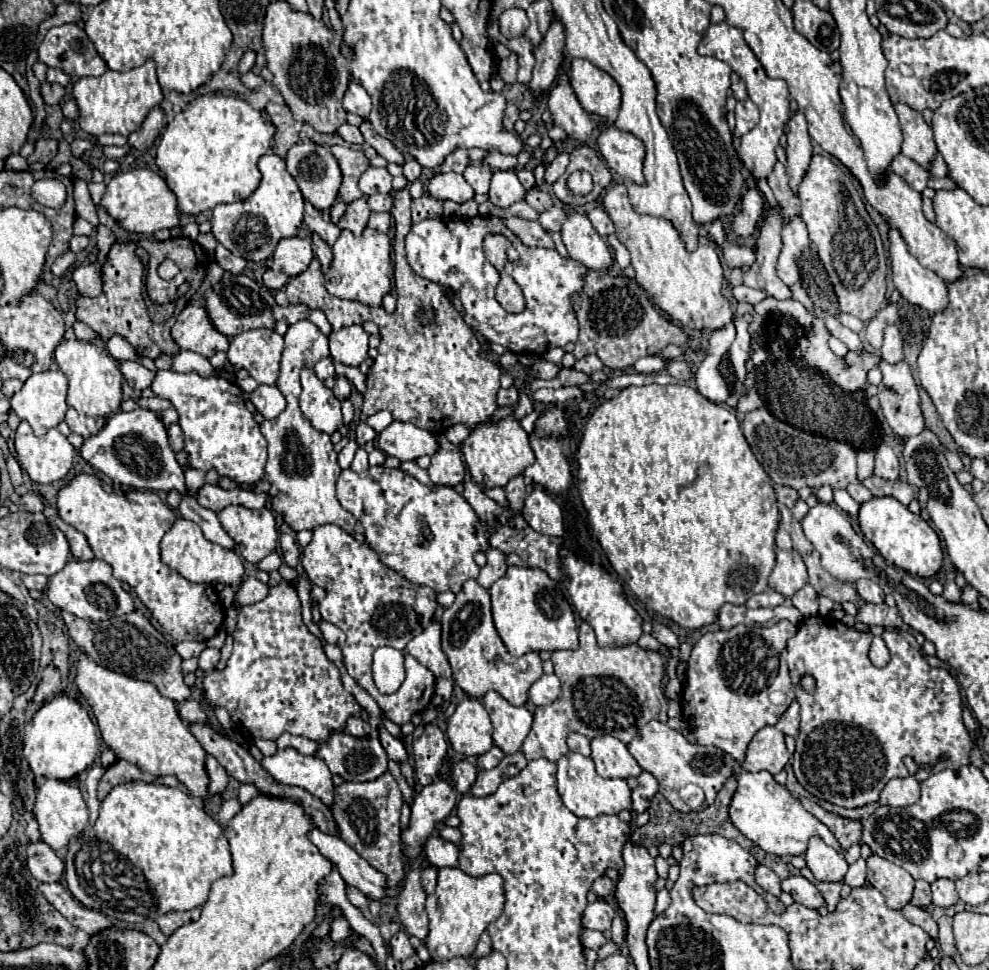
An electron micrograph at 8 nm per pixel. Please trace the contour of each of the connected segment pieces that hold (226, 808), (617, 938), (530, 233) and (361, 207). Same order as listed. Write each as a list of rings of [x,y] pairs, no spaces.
[[[226,800],[218,812],[218,822],[224,826],[236,812],[240,810],[240,802],[238,800]]]
[[[616,916],[612,920],[611,925],[612,940],[615,943],[622,945],[625,942],[625,928],[626,924],[621,916]]]
[[[504,218],[504,224],[526,244],[526,246],[542,246],[542,248],[554,248],[552,236],[542,230],[538,222],[530,222],[524,218]]]
[[[364,198],[354,200],[354,202],[348,204],[346,214],[338,220],[338,228],[340,230],[350,230],[352,234],[362,234],[362,230],[366,228],[368,216],[370,216],[370,208],[368,208],[366,200]]]

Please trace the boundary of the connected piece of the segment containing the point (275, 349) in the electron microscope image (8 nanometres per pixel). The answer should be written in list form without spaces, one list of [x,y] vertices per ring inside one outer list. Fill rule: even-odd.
[[[246,330],[232,338],[228,360],[236,370],[248,370],[258,384],[274,386],[280,372],[282,350],[284,340],[276,330]]]

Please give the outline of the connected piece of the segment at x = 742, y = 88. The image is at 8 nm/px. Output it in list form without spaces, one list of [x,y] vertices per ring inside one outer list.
[[[732,74],[732,94],[734,94],[734,98],[740,102],[742,98],[748,98],[748,94],[746,94],[746,84],[740,80],[740,76],[738,74]]]

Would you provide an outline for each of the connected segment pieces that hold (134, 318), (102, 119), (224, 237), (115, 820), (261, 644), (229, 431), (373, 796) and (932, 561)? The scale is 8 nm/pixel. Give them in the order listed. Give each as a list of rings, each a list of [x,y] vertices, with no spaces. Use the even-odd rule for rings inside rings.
[[[116,242],[112,250],[108,252],[108,260],[102,268],[102,282],[104,290],[98,298],[78,298],[76,300],[76,320],[88,324],[94,332],[100,334],[100,338],[106,342],[110,336],[120,334],[124,336],[138,352],[138,356],[144,358],[158,358],[160,354],[174,356],[180,352],[178,344],[170,338],[170,328],[174,324],[174,318],[164,324],[154,324],[148,316],[144,298],[142,298],[142,286],[144,286],[144,266],[134,256],[132,242]]]
[[[146,60],[142,66],[128,72],[108,70],[102,76],[80,78],[74,84],[74,100],[80,108],[80,128],[92,136],[100,134],[122,134],[130,136],[138,126],[142,126],[146,114],[162,102],[162,88],[156,78],[156,66],[152,60]]]
[[[264,154],[258,162],[262,172],[260,186],[246,198],[234,204],[218,204],[212,212],[212,234],[220,244],[224,244],[234,256],[242,256],[246,260],[266,260],[272,256],[276,244],[282,238],[292,238],[298,234],[302,226],[302,212],[304,212],[304,198],[286,170],[284,158],[276,154]]]
[[[130,782],[112,788],[100,804],[96,824],[86,828],[80,840],[68,844],[64,866],[72,896],[86,908],[98,910],[120,924],[140,924],[146,918],[154,920],[166,912],[200,908],[208,900],[212,882],[234,872],[228,840],[220,824],[182,790],[152,782]]]
[[[282,580],[268,590],[270,592],[264,600],[240,610],[234,630],[234,650],[224,670],[212,670],[204,676],[204,698],[212,708],[226,708],[238,732],[248,740],[276,740],[280,734],[290,732],[322,744],[326,738],[330,738],[330,732],[344,732],[346,718],[360,716],[362,708],[356,698],[344,690],[338,668],[324,654],[322,640],[310,634],[310,630],[304,626],[294,584]]]
[[[158,370],[150,388],[154,390],[156,396],[168,398],[174,404],[174,408],[178,410],[180,426],[186,434],[184,452],[188,454],[188,466],[190,468],[198,468],[198,470],[204,470],[204,472],[208,472],[210,468],[216,468],[220,476],[230,476],[236,482],[258,482],[264,476],[266,438],[262,436],[260,426],[254,422],[252,414],[246,410],[242,390],[234,382],[230,382],[222,376],[202,378],[200,374],[194,374],[194,372],[178,374],[174,370]]]
[[[390,772],[372,782],[344,782],[336,788],[332,812],[342,832],[342,840],[352,846],[366,862],[384,872],[388,886],[394,888],[404,878],[402,846],[400,846],[400,808],[402,792]]]
[[[884,496],[884,498],[872,498],[870,502],[860,506],[860,530],[862,534],[878,548],[878,552],[884,556],[884,560],[896,568],[906,570],[912,576],[930,578],[942,568],[942,544],[938,534],[930,528],[926,520],[920,518],[920,514],[912,514],[904,504],[900,504],[896,498]]]

